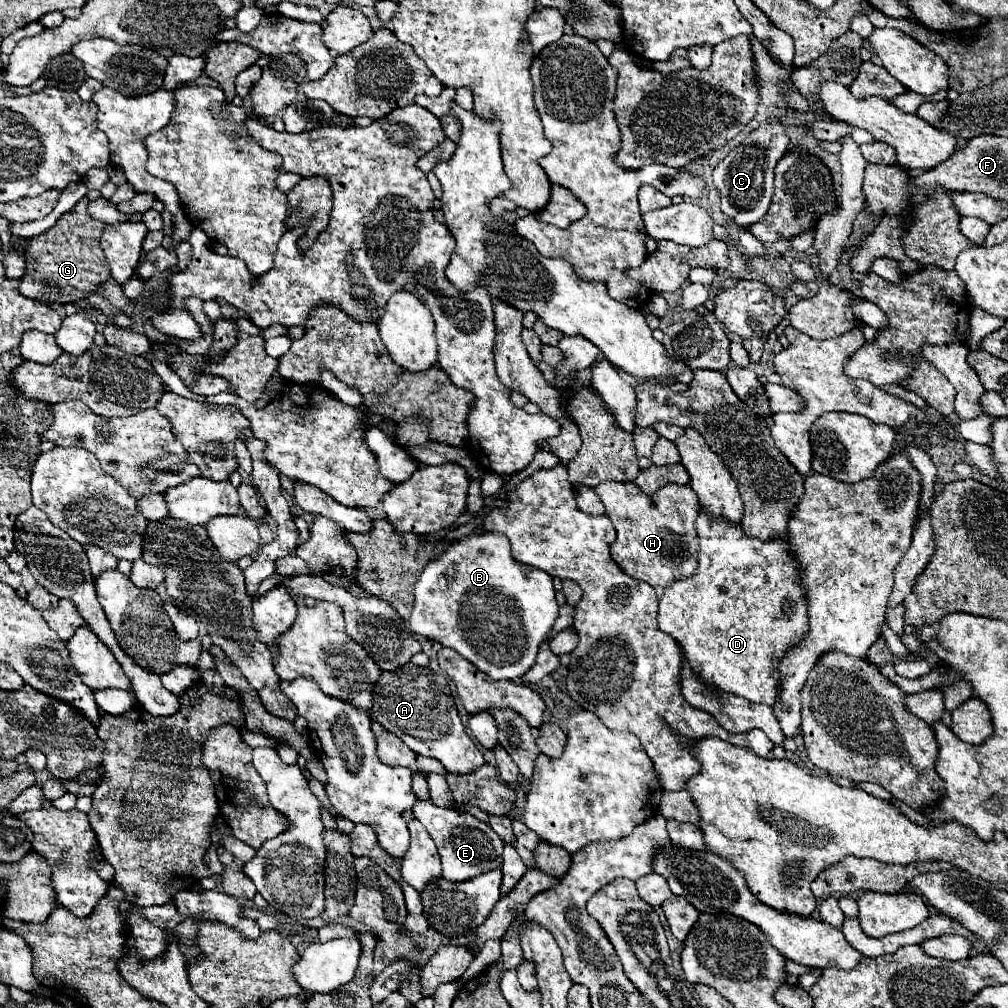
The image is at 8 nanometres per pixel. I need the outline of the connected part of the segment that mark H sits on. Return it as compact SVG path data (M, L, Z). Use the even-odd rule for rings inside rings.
M604 481L596 487L606 515L614 523L618 537L610 545L612 559L620 569L652 587L666 589L670 583L688 579L698 569L698 533L696 517L700 503L688 485L668 483L654 495L646 495L632 481Z

